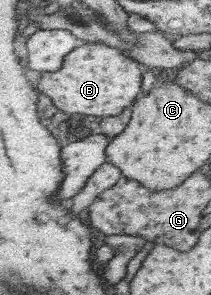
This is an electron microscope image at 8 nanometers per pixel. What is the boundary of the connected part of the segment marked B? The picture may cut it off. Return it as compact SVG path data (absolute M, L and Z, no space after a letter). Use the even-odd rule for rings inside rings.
M100 42L82 43L64 61L60 71L41 72L37 90L66 113L116 117L142 94L144 66L138 60L124 57L120 49Z

